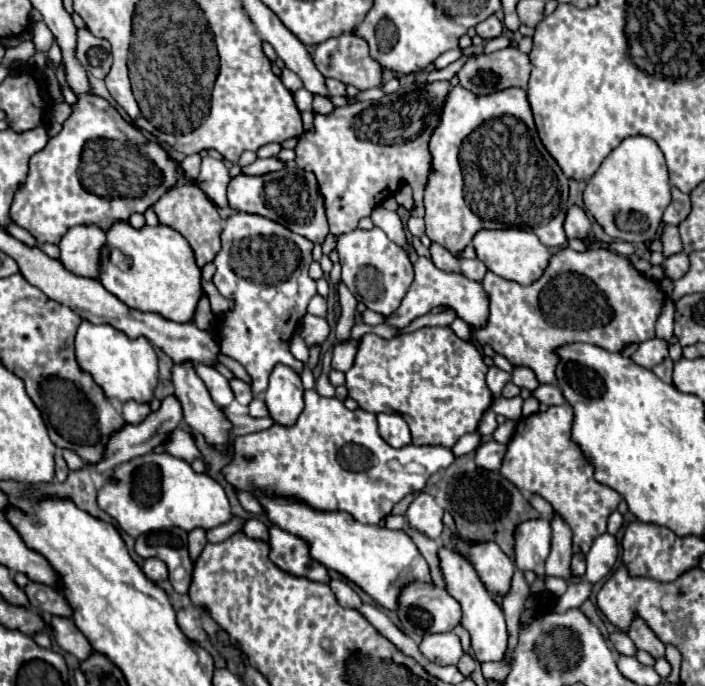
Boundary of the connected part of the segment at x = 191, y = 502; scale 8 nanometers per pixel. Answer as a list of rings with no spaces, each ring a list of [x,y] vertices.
[[[148,453],[130,459],[128,463],[114,467],[112,475],[118,483],[106,483],[98,491],[98,505],[134,539],[142,533],[166,527],[180,527],[184,531],[196,527],[212,529],[232,519],[222,485],[206,473],[194,473],[186,461],[176,459],[170,453]]]

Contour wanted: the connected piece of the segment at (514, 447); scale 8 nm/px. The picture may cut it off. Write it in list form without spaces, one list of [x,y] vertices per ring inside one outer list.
[[[570,403],[550,407],[546,413],[522,417],[514,437],[508,443],[500,473],[522,493],[538,493],[544,497],[570,525],[576,545],[580,545],[580,549],[586,553],[592,539],[606,533],[608,515],[616,511],[622,497],[614,489],[594,479],[592,463],[572,441],[572,421],[564,423],[564,417],[574,417]]]

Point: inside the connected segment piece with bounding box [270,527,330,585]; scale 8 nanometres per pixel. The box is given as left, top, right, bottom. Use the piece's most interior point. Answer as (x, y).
(290, 553)

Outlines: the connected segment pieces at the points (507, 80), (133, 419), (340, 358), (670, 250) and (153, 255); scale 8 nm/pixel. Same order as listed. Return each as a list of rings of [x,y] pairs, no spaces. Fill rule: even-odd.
[[[506,47],[496,53],[478,53],[458,71],[460,85],[476,95],[488,95],[492,91],[508,87],[528,85],[532,63],[520,49]]]
[[[126,401],[124,409],[122,409],[122,415],[124,415],[126,423],[138,425],[150,415],[150,405],[142,405],[142,403],[136,403],[136,401]]]
[[[348,341],[348,343],[336,343],[334,345],[334,355],[332,355],[332,369],[346,373],[352,363],[354,363],[354,355],[356,355],[356,341]]]
[[[672,225],[664,227],[660,239],[662,239],[662,245],[664,245],[664,249],[662,249],[664,257],[670,257],[670,255],[676,255],[676,253],[682,251],[682,241],[680,241],[680,235],[678,235],[678,227],[672,227]]]
[[[114,223],[106,237],[108,241],[102,247],[100,259],[100,283],[112,295],[116,295],[130,309],[158,313],[178,323],[188,323],[194,319],[196,305],[204,295],[202,269],[196,265],[196,257],[190,243],[178,231],[166,225],[146,225],[144,229],[136,231],[128,223]],[[112,249],[122,249],[126,255],[132,257],[134,265],[130,271],[122,271],[110,263]]]

